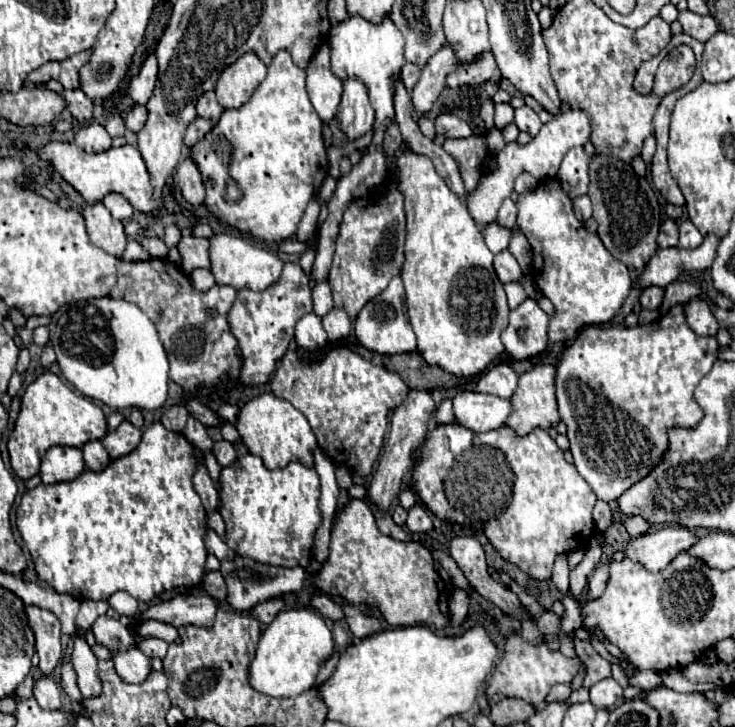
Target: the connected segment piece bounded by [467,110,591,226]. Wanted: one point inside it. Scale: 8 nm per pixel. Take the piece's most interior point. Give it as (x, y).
(542, 157)

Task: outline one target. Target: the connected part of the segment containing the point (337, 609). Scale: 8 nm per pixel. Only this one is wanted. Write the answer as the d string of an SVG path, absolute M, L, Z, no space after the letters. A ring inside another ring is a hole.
M315 594L315 596L311 598L311 606L313 606L315 610L319 610L323 616L331 618L331 620L343 620L343 618L345 618L343 608L341 608L335 600L331 600L329 596L325 596L325 594Z

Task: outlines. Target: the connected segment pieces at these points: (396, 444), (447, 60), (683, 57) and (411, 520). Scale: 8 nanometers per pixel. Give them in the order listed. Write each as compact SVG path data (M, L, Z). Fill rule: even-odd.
M411 389L409 396L405 398L405 402L393 412L391 418L391 432L389 432L389 440L385 446L385 452L379 460L377 472L373 476L373 482L367 490L367 496L381 508L387 510L391 506L391 502L397 498L399 490L401 490L401 482L407 476L407 472L413 466L413 454L417 450L417 446L423 442L427 430L429 430L429 418L436 410L435 402L430 393L420 390Z
M445 44L423 68L419 82L415 84L411 98L413 98L413 108L417 116L427 116L439 98L439 94L445 88L445 76L455 70L459 64L455 60L455 54L449 44Z
M677 46L667 54L667 58L659 64L659 72L655 78L655 96L665 96L671 90L681 88L689 82L695 72L695 56L689 46Z
M415 504L411 510L409 510L409 518L407 518L407 524L405 524L413 534L421 534L421 532L429 532L433 528L433 522L431 522L431 516L429 512L421 506L421 504Z

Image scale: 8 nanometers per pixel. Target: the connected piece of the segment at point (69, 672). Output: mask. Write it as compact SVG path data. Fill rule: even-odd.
M65 662L65 666L61 666L61 688L75 698L75 684L77 684L77 674L73 668L73 662Z

